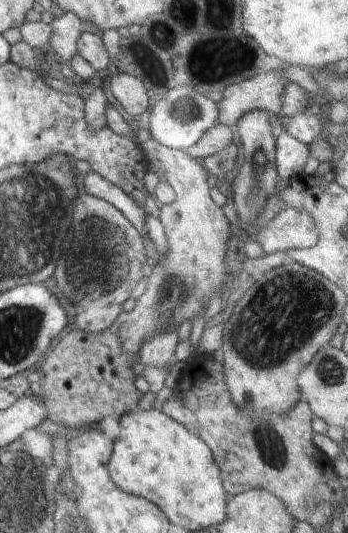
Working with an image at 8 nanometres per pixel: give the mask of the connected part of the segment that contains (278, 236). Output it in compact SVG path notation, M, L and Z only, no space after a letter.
M284 208L274 221L260 233L260 245L266 253L286 252L288 249L306 249L316 245L318 233L314 221L302 210Z

